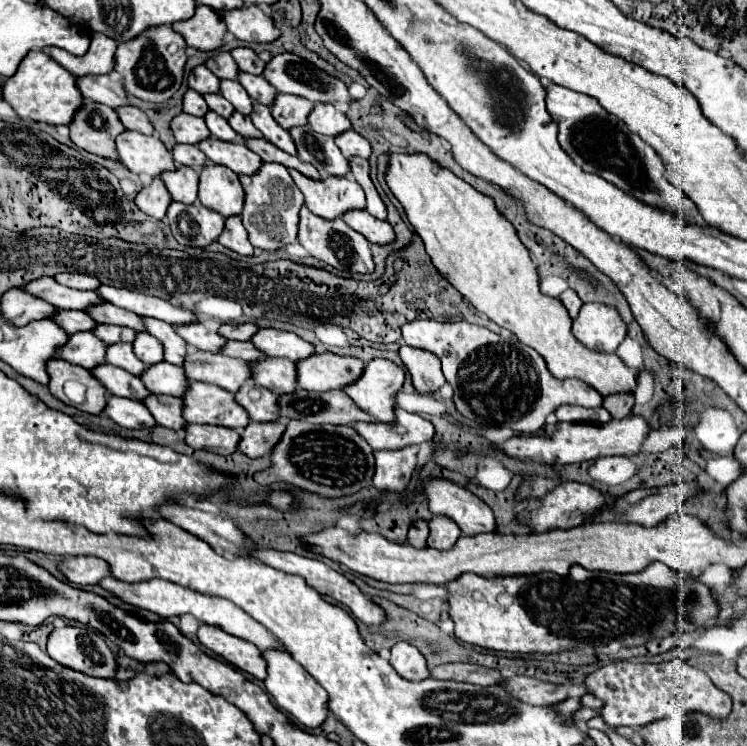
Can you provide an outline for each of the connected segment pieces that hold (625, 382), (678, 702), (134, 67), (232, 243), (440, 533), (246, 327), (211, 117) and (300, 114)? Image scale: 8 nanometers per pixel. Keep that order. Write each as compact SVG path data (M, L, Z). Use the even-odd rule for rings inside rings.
M387 153L387 173L385 181L391 193L405 207L407 219L413 225L413 231L423 239L427 253L433 259L433 265L453 283L453 287L481 313L485 313L499 327L505 327L517 335L517 339L535 349L547 363L549 371L557 379L581 379L597 389L603 397L611 393L623 393L635 389L637 373L629 369L615 353L599 353L583 347L571 333L573 319L569 317L565 305L557 297L549 297L539 289L539 273L535 263L529 257L527 247L517 237L511 221L497 209L495 201L487 195L481 195L467 181L457 177L447 167L441 167L425 153Z
M673 659L667 663L643 663L643 665L633 665L629 661L613 661L593 673L589 673L583 681L583 685L587 687L587 691L591 695L595 695L597 699L603 701L603 707L599 709L603 721L609 727L619 727L619 725L629 725L629 727L643 727L659 717L667 717L671 715L675 709L679 711L703 711L715 717L725 717L729 713L729 695L721 689L717 689L713 685L713 681L707 677L707 673L703 673L701 669L691 667L685 659Z
M169 25L149 27L141 35L121 43L115 53L115 71L119 71L125 79L125 89L149 103L165 103L169 101L183 81L183 67L187 61L185 55L185 39L175 33Z
M231 215L225 219L225 229L217 241L241 255L253 255L253 245L247 239L247 231L245 231L239 215Z
M433 515L433 519L429 521L429 529L431 535L427 539L427 545L433 549L451 549L461 537L459 525L445 515Z
M239 323L239 325L221 325L219 335L225 339L237 339L237 341L249 341L251 335L257 331L253 323Z
M207 111L205 123L213 137L219 137L221 141L237 141L237 135L235 131L231 131L231 125L227 123L227 119L223 119L221 115L215 115L215 111Z
M277 93L275 101L271 105L271 115L273 119L283 127L297 127L307 123L307 111L311 111L313 103L299 97L299 95L287 95L287 93Z

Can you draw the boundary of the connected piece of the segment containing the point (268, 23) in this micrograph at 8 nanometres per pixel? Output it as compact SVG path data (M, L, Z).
M257 5L221 11L221 17L227 29L241 41L269 43L279 37L279 29L273 25L273 19L267 17Z

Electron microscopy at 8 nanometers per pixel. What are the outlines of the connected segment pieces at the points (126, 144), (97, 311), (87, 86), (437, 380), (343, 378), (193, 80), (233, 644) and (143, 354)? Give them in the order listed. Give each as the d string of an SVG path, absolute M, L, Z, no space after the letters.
M127 129L121 135L117 135L115 145L117 145L119 161L133 173L145 173L149 177L155 177L155 175L161 175L161 171L171 171L171 169L177 167L173 157L169 155L169 151L163 147L159 137L155 137L155 135L141 135L137 131Z
M95 303L95 305L89 305L85 309L87 315L91 315L97 323L113 323L113 325L125 325L125 327L131 327L133 331L143 331L139 327L139 315L131 313L131 311L125 311L121 307L115 307L113 303Z
M85 75L77 79L77 87L85 99L103 103L107 107L125 105L125 89L121 83L113 83L107 75Z
M401 347L399 355L417 393L433 393L445 383L441 363L433 353L413 347Z
M313 353L307 359L299 359L297 385L307 391L331 391L357 379L363 371L363 361L355 357L341 357L335 353Z
M197 65L191 73L189 73L189 87L199 91L201 95L205 93L217 93L219 91L219 79L217 75L213 75L205 65Z
M201 623L201 627L197 629L197 637L209 651L223 657L231 665L239 667L245 673L251 673L253 677L257 677L261 681L265 679L267 665L261 659L261 651L253 643L239 639L235 635L229 635L221 627L207 625L207 623Z
M137 333L135 335L133 351L145 365L153 365L153 363L163 361L163 345L147 333Z

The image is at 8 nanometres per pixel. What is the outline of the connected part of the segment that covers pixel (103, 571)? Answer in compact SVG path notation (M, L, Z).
M63 557L59 565L67 579L75 585L93 585L111 575L107 561L99 557Z

